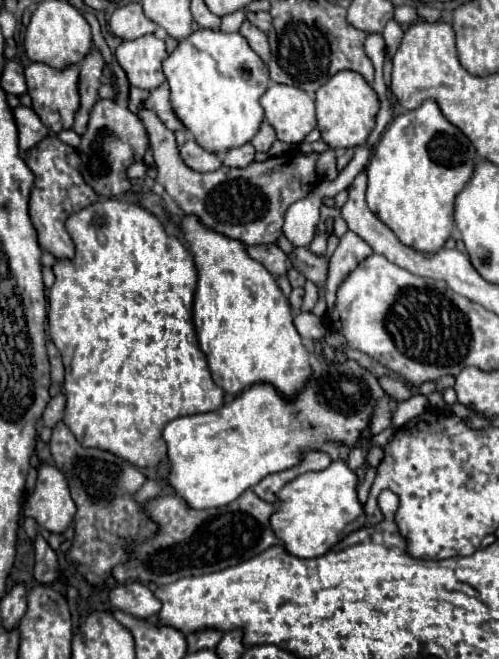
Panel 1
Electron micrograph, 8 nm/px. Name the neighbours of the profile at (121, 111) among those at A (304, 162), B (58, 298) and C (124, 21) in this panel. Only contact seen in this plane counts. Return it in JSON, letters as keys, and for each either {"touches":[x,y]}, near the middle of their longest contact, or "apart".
{"A":{"touches":[145,129]},"B":{"touches":[111,197]},"C":"apart"}

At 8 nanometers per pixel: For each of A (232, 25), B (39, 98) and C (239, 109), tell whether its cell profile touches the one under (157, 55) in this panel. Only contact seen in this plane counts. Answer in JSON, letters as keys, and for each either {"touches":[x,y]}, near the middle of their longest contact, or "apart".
{"A":"apart","B":"apart","C":{"touches":[162,69]}}

